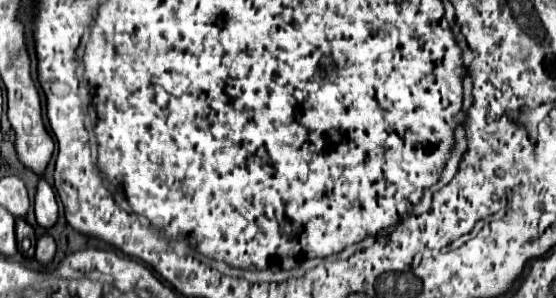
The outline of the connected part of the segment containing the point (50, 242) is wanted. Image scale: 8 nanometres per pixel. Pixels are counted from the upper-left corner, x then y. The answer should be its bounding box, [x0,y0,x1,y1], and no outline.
[36,235,56,265]

